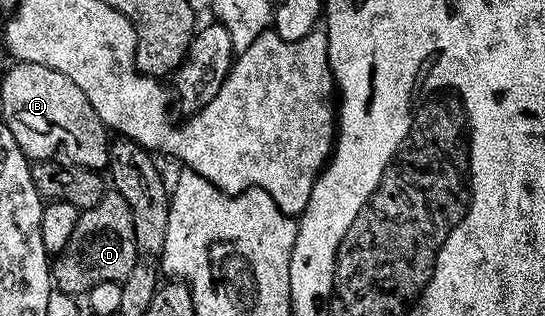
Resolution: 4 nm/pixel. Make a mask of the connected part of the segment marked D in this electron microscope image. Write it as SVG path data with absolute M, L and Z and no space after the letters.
M108 191L98 207L81 212L78 227L74 227L74 235L70 235L70 243L55 258L54 285L57 290L76 299L80 297L79 293L87 295L102 283L123 283L137 262L134 215L130 215L130 203L126 203L120 193Z

